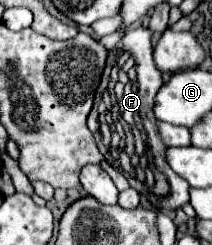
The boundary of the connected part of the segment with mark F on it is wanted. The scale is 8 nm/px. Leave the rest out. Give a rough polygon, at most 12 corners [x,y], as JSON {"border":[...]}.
{"border":[[153,31],[107,53],[89,129],[157,213],[189,203],[165,161]]}

